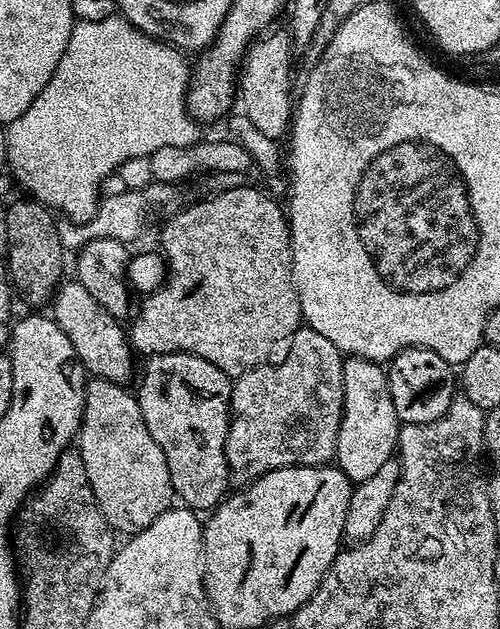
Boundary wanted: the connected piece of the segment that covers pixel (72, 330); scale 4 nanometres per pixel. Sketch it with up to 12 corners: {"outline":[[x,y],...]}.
{"outline":[[65,281],[51,317],[91,377],[127,383],[134,351],[121,319]]}

